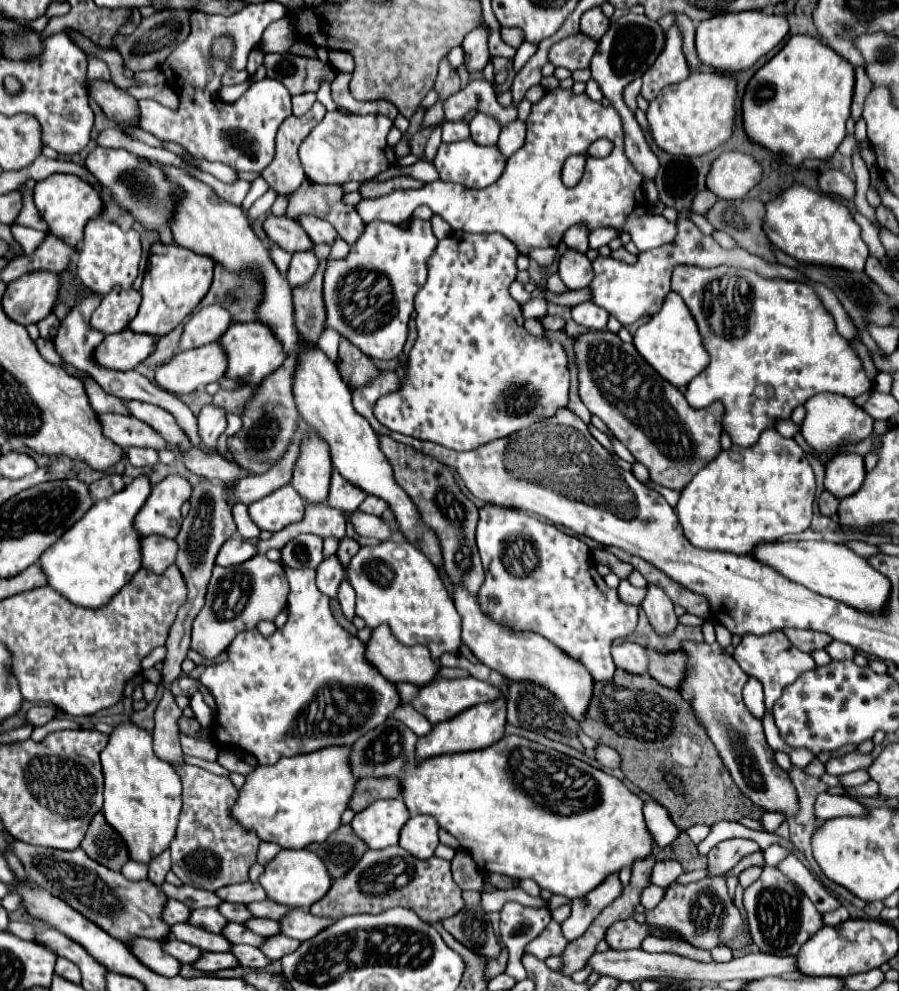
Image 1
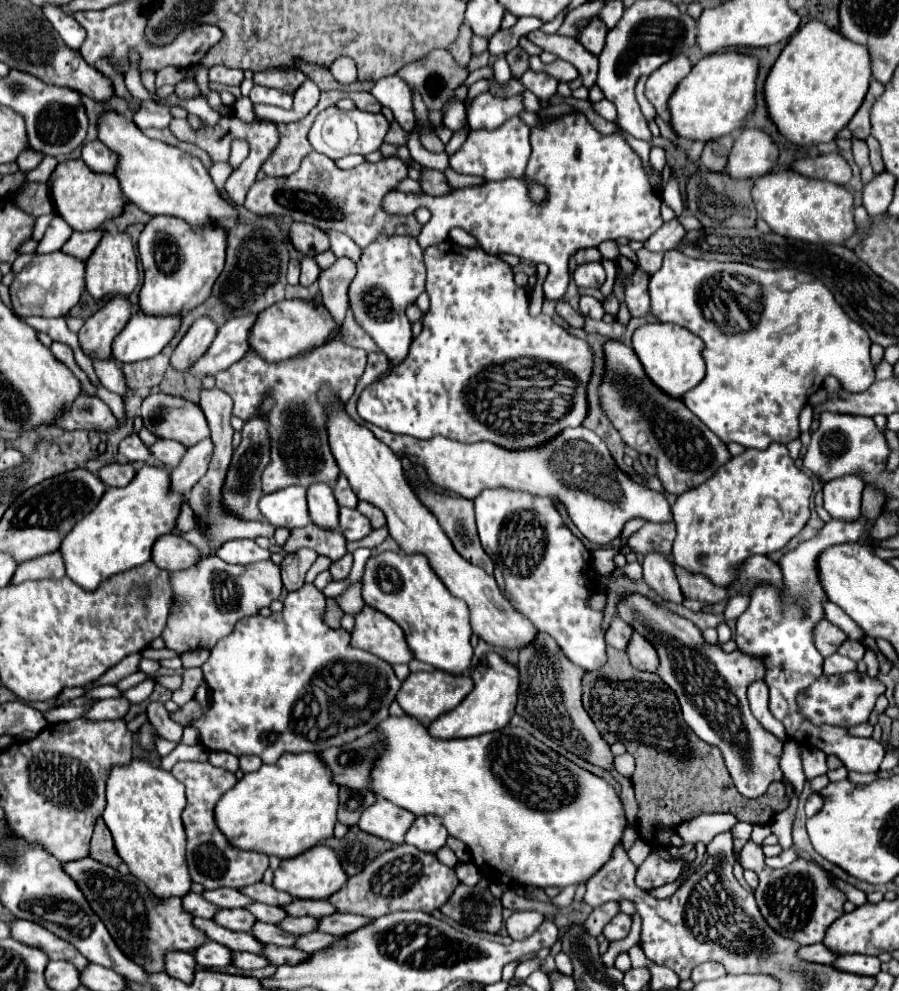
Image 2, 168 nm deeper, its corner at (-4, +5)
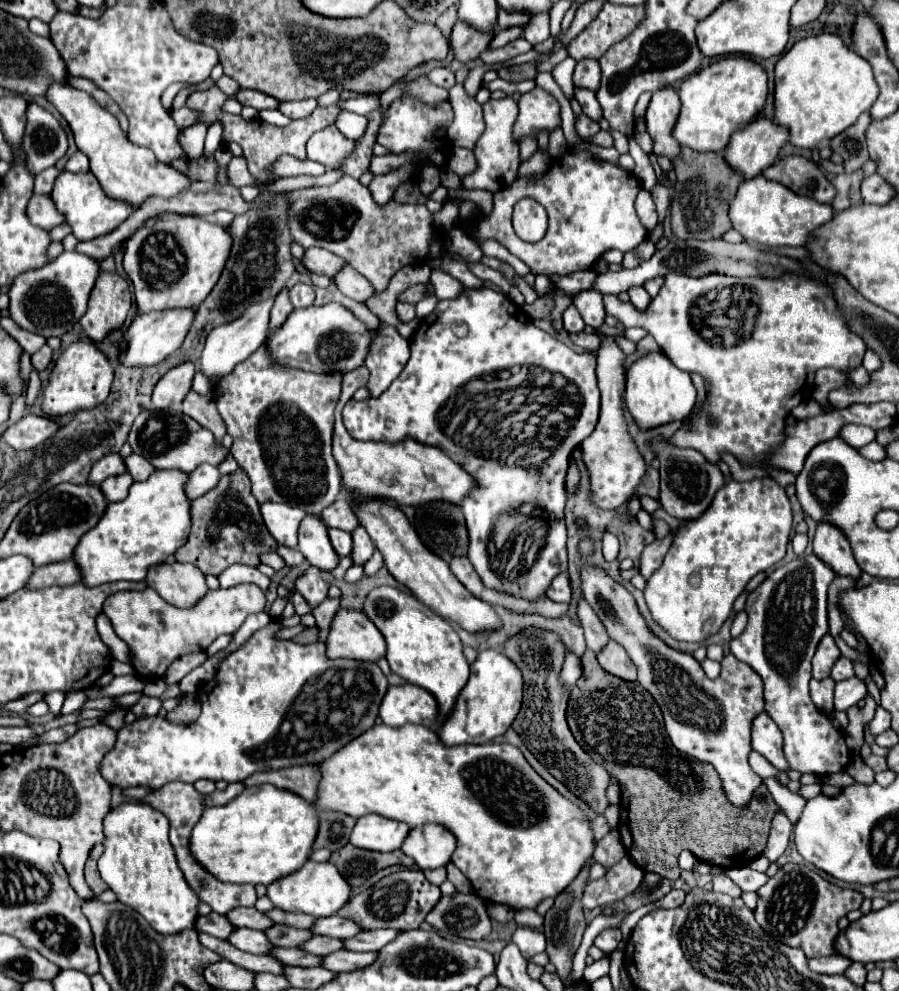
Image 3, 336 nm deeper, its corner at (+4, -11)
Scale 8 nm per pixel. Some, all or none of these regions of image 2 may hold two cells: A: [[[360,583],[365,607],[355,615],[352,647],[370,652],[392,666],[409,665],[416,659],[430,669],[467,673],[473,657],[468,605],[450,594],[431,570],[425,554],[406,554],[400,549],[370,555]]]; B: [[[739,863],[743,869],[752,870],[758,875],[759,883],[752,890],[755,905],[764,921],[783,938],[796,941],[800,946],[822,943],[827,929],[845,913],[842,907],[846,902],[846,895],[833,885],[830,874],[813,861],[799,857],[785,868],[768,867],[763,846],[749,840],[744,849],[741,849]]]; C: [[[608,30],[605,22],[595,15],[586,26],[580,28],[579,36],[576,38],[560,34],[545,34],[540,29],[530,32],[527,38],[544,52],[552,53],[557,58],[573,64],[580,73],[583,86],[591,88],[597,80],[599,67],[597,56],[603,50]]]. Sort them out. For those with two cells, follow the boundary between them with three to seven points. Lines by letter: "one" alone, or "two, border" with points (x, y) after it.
A: two, border (365, 606), (367, 605), (382, 611), (402, 630), (406, 643), (415, 658)
B: one
C: two, border (577, 36), (577, 39), (596, 56)

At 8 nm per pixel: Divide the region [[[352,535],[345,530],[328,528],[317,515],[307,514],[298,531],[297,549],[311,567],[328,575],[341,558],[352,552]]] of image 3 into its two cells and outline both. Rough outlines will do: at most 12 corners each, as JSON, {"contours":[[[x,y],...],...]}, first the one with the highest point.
{"contours":[[[313,514],[300,523],[297,549],[330,574],[341,559],[327,525]],[[328,528],[328,536],[338,557],[350,556],[351,533]]]}

